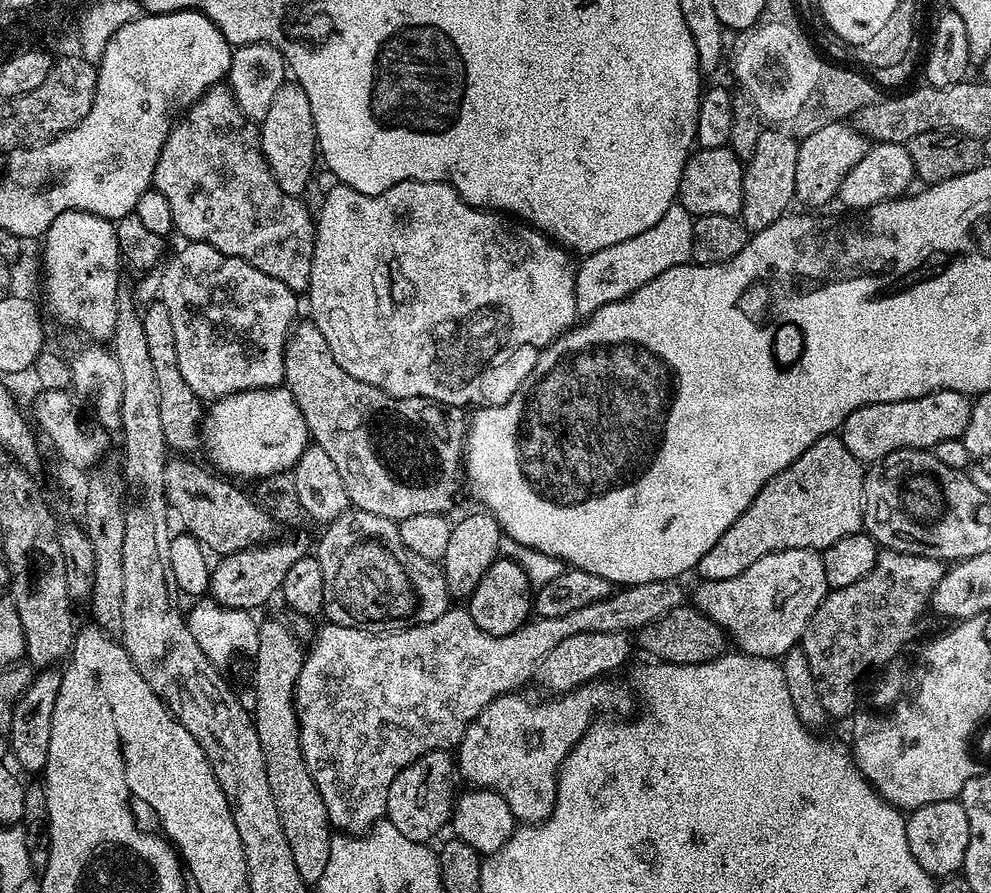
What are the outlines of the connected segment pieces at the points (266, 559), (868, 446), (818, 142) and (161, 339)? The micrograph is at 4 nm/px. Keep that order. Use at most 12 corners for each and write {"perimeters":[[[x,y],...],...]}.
{"perimeters":[[[304,536],[221,556],[208,592],[252,612],[310,548]],[[954,390],[867,404],[838,429],[861,462],[961,438],[972,400]],[[837,122],[798,143],[795,203],[820,210],[870,141]],[[143,309],[162,434],[176,454],[202,444],[205,405],[178,370],[170,310]]]}

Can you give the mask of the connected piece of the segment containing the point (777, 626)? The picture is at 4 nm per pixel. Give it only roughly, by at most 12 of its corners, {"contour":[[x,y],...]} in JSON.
{"contour":[[810,548],[700,580],[690,600],[746,656],[783,658],[830,589]]}

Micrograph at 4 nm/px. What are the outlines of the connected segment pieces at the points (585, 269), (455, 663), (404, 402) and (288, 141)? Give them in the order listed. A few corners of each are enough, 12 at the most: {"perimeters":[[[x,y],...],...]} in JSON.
{"perimeters":[[[678,202],[577,265],[577,317],[691,261],[694,218]],[[629,584],[505,636],[467,607],[316,632],[302,758],[337,833],[372,831],[398,774],[452,750],[570,634],[681,607]],[[301,319],[284,384],[352,508],[460,492],[466,416],[346,374]],[[286,82],[259,121],[278,186],[303,197],[316,164],[314,114]]]}

